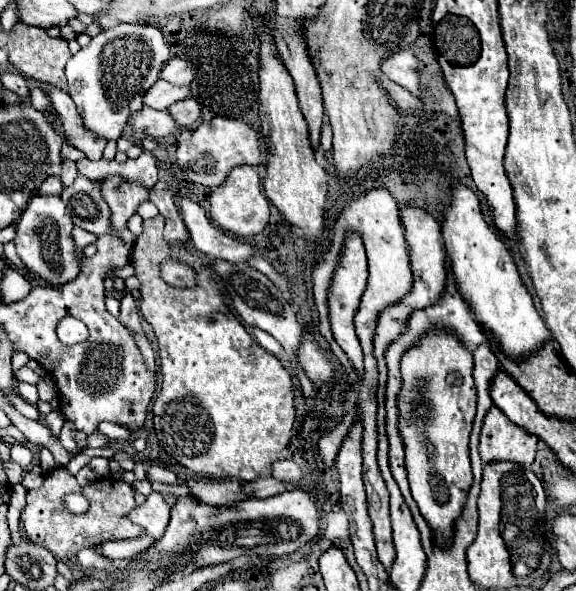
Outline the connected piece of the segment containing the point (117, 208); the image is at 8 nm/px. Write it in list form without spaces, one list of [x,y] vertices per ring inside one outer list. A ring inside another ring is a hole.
[[[109,176],[105,180],[101,180],[101,192],[105,202],[111,208],[111,222],[113,222],[113,230],[123,230],[127,220],[135,214],[139,202],[147,200],[147,188],[125,180],[121,176]]]

